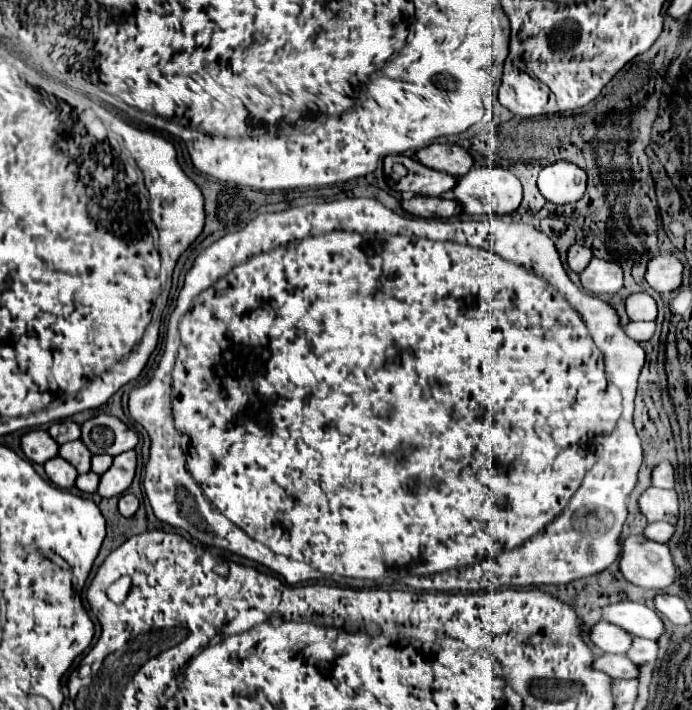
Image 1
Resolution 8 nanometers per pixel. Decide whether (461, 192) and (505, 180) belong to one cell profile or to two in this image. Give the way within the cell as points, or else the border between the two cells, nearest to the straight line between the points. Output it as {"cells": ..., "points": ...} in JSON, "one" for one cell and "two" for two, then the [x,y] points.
{"cells":"one","points":[[482,177]]}

